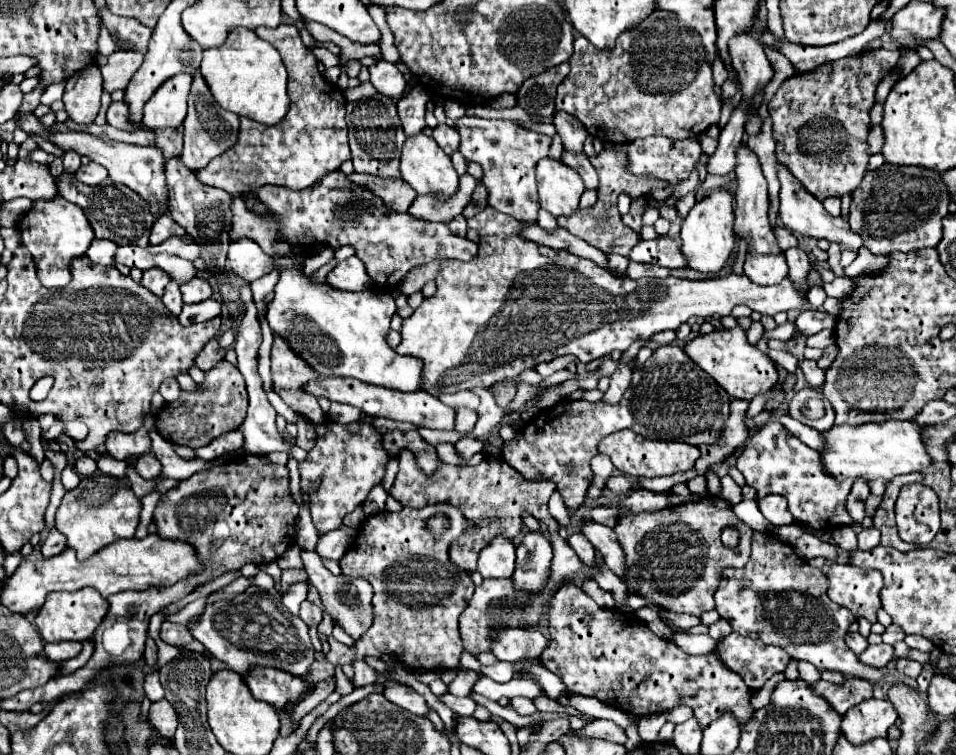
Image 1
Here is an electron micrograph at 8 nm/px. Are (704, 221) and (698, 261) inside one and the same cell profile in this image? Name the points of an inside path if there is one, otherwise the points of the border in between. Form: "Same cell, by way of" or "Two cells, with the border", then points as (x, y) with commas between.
Same cell, by way of (702, 241)

